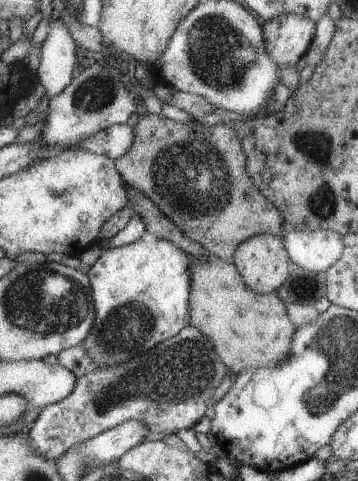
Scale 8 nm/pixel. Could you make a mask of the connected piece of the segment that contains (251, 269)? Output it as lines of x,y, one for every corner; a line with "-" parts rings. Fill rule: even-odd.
265,234
241,242
233,254
233,267
238,271
244,284
259,295
276,292
289,277
290,260
283,239
280,236

